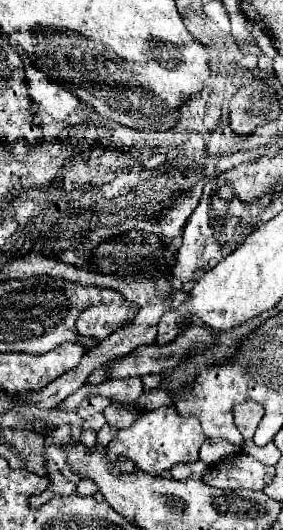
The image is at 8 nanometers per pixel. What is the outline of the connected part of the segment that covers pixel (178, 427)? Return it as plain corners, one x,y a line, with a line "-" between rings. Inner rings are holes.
160,407
152,411
142,411
142,415
138,415
138,419
130,427
118,429
118,435
110,441
106,453
108,461
128,457
134,465
138,465
140,471
156,477
162,471
172,469
176,463
196,463
202,443
204,435
196,417
178,415
178,411
174,411
172,407

